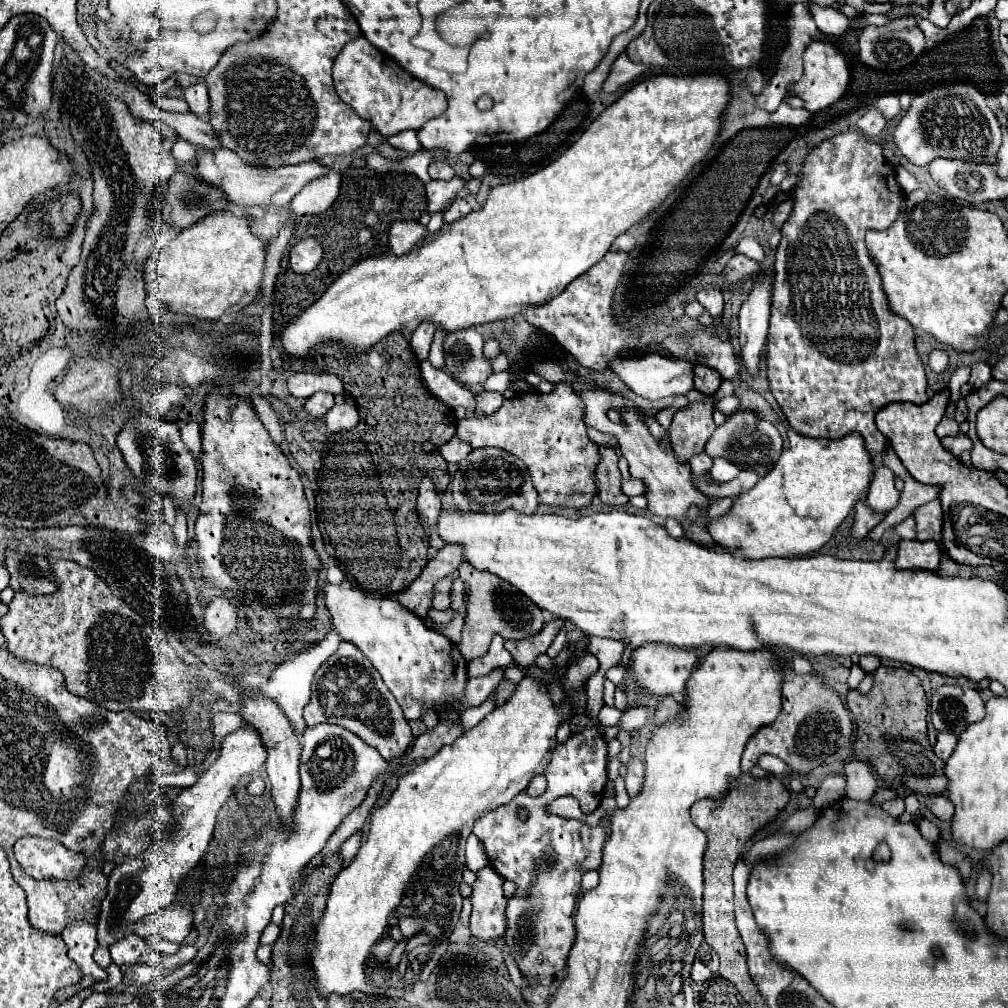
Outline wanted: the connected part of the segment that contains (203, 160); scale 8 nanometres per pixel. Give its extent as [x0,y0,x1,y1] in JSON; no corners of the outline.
[195,149,329,207]

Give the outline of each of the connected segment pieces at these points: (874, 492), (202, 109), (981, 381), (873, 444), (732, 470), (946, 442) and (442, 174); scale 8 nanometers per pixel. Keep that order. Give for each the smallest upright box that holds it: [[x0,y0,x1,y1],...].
[[867,465,899,511],[185,83,209,117],[969,363,991,389],[767,131,927,459],[709,459,739,483],[941,433,971,455],[429,159,455,181]]

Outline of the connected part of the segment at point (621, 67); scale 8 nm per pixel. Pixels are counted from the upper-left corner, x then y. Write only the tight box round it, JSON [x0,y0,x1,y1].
[603,53,647,93]

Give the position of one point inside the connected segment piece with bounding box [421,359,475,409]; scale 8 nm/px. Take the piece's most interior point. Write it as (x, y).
(441, 385)

